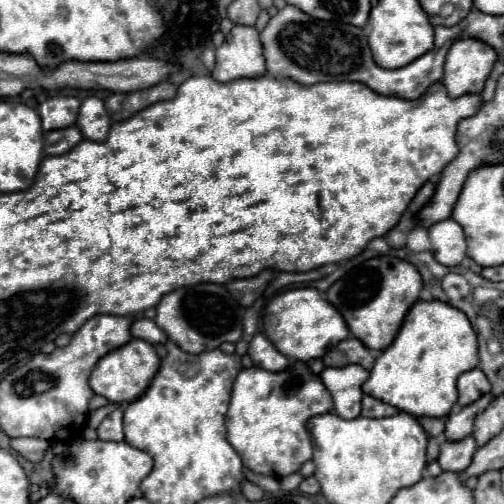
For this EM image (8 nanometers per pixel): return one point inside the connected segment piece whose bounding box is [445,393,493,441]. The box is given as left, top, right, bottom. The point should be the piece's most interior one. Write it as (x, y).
(460, 425)

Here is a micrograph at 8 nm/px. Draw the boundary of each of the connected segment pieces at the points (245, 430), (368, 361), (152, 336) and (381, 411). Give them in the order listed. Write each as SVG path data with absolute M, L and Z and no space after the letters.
M303 361L291 363L283 373L267 373L259 367L243 369L231 391L227 411L227 439L241 455L243 465L253 473L285 477L311 459L313 443L307 433L307 419L333 409L331 395L317 375Z
M349 337L347 341L341 341L339 345L331 347L325 353L323 363L325 367L345 367L351 363L357 363L357 365L363 365L365 369L371 369L375 363L375 355L367 351L367 347L359 339Z
M137 319L133 325L131 325L131 333L135 339L143 339L151 345L159 345L159 343L165 343L167 341L167 335L155 325L153 319Z
M369 395L363 397L363 411L361 411L363 417L389 417L395 413L399 413L399 409L389 403L383 403L383 401L369 397Z

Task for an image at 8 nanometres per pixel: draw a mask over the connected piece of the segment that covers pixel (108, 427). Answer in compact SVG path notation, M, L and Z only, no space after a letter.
M119 407L101 421L97 435L101 441L123 441L123 411Z

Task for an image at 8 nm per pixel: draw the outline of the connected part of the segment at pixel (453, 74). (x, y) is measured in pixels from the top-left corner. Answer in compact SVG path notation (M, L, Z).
M457 41L445 61L443 85L449 97L481 93L495 61L495 49L483 45L483 41Z

